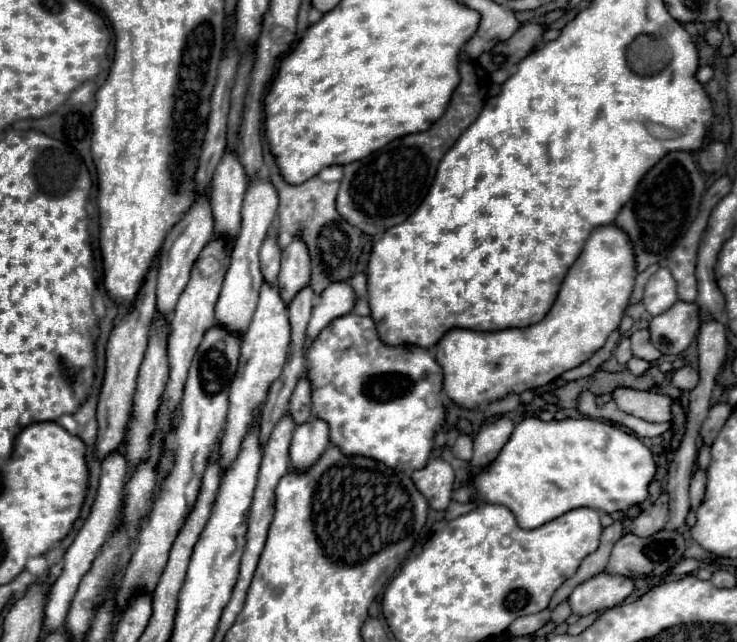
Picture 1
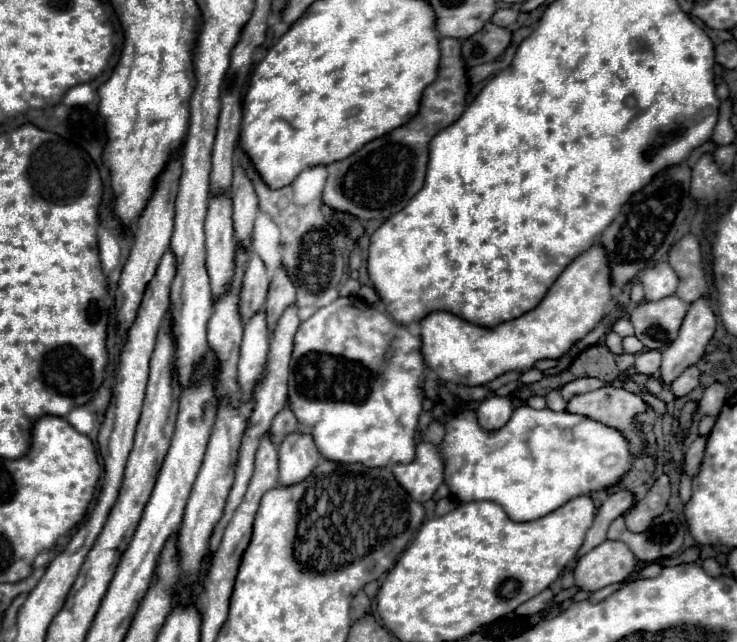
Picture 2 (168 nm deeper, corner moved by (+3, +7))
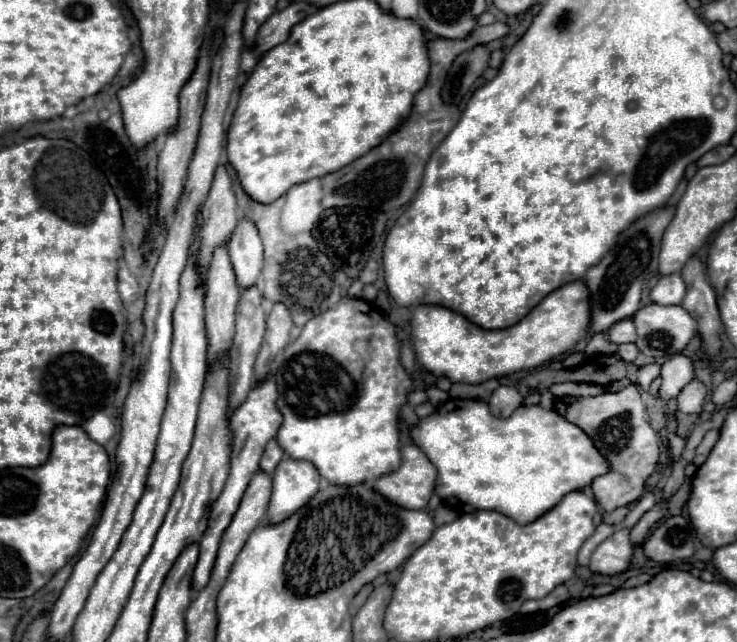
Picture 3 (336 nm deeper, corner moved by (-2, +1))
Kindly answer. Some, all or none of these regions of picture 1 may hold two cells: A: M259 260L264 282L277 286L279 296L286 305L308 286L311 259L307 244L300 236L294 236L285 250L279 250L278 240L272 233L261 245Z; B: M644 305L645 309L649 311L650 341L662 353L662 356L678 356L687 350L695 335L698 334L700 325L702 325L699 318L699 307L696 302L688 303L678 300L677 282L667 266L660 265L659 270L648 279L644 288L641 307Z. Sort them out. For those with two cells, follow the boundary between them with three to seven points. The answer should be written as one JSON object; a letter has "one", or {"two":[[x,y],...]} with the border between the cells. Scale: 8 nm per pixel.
{"A":{"two":[[282,250],[279,267],[275,284]]},"B":{"two":[[677,299],[666,310],[649,317]]}}

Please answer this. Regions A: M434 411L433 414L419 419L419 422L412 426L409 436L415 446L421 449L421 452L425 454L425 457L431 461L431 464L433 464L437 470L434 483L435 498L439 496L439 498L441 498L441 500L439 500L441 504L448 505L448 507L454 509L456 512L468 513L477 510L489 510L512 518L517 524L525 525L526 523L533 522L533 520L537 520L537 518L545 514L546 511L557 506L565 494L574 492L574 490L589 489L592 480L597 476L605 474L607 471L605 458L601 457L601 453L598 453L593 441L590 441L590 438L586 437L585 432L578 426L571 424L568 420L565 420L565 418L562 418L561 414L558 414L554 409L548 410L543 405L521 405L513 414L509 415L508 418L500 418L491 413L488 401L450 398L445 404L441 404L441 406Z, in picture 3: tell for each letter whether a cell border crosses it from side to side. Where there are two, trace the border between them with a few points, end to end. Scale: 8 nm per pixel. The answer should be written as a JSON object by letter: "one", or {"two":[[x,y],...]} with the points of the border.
{"A":"one"}

